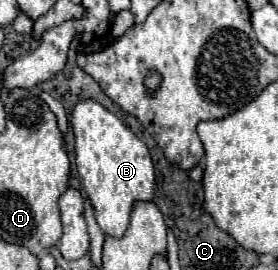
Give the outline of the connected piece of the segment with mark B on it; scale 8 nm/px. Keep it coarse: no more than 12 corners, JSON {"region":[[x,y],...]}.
{"region":[[99,102],[71,114],[75,164],[103,234],[149,202],[147,146]]}

